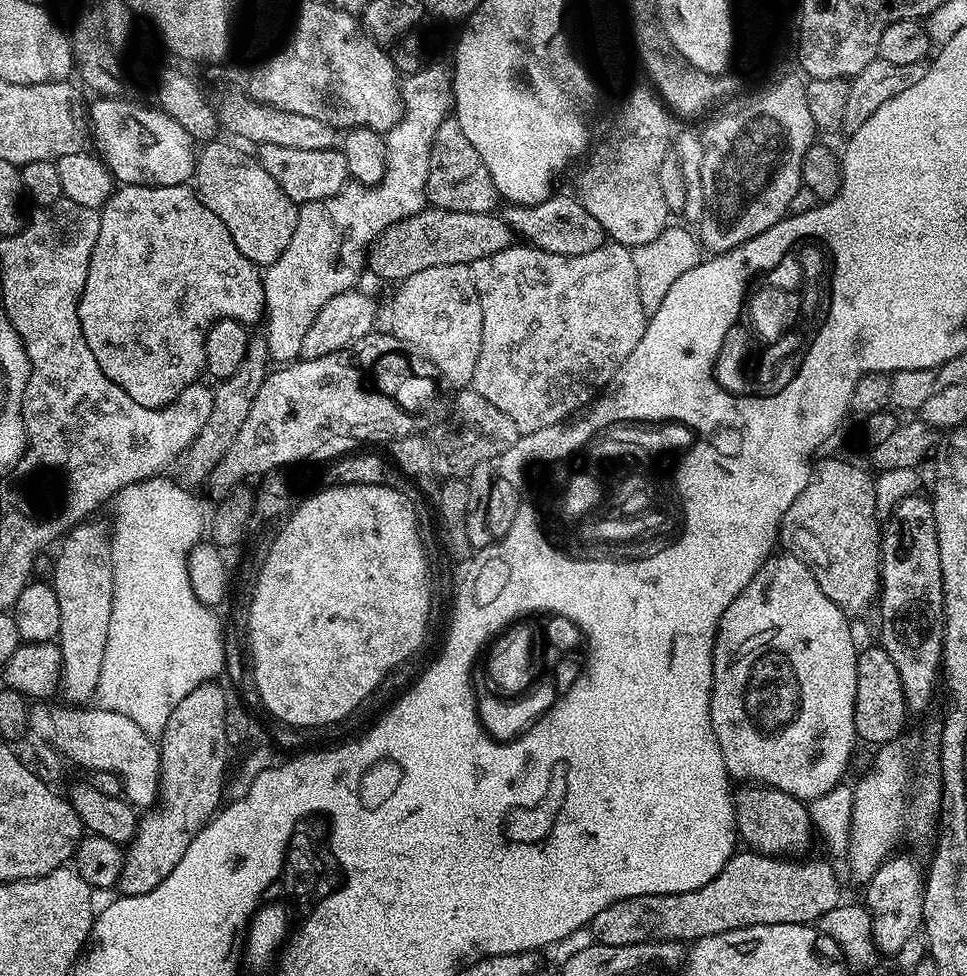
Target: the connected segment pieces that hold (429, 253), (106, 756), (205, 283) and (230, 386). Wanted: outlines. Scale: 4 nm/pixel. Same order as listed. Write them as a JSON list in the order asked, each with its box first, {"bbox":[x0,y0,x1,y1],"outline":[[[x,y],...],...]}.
[{"bbox":[366,206,516,282],"outline":[[[426,206],[418,214],[392,224],[380,235],[366,253],[366,266],[380,278],[403,282],[418,270],[438,265],[472,265],[479,258],[492,257],[513,247],[516,235],[495,213],[464,213]]]},{"bbox":[28,703,160,810],"outline":[[[35,703],[28,711],[29,733],[37,741],[51,745],[67,761],[90,772],[115,773],[121,777],[123,797],[133,807],[144,810],[155,805],[159,797],[160,751],[153,737],[117,711],[99,706],[58,708],[44,704],[47,703]]]},{"bbox":[78,184,266,408],"outline":[[[120,184],[113,191],[111,198],[99,209],[100,225],[98,226],[98,242],[94,242],[94,254],[90,254],[90,270],[86,274],[86,286],[78,302],[78,318],[82,326],[82,334],[86,338],[86,346],[90,346],[90,354],[98,358],[98,366],[110,382],[122,386],[138,406],[147,408],[165,408],[173,404],[186,390],[186,386],[197,383],[205,371],[206,346],[204,337],[212,329],[217,320],[238,320],[245,326],[252,326],[255,320],[263,321],[266,316],[264,306],[264,277],[261,269],[252,264],[251,260],[244,257],[234,244],[229,230],[217,214],[208,210],[200,201],[195,187],[188,184],[178,186],[142,186],[141,184]]]},{"bbox":[174,335,270,490],"outline":[[[249,335],[246,358],[242,358],[242,366],[238,366],[238,370],[234,370],[234,374],[230,378],[219,381],[215,385],[212,394],[212,409],[210,418],[206,418],[206,426],[202,426],[202,430],[198,430],[192,445],[176,459],[174,479],[178,486],[196,490],[199,484],[207,485],[214,466],[218,462],[222,462],[230,442],[234,442],[234,438],[238,438],[238,430],[242,430],[242,422],[246,422],[246,414],[250,414],[250,406],[256,401],[258,386],[262,386],[269,371],[270,353],[267,335]]]}]

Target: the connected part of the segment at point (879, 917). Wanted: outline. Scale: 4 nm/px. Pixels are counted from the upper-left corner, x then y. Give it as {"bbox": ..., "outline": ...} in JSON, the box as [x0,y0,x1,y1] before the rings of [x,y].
{"bbox":[862,854,924,956],"outline":[[[893,854],[876,867],[876,873],[866,881],[868,888],[862,897],[872,915],[872,937],[877,953],[892,956],[908,944],[908,939],[924,926],[924,881],[922,868],[908,856]]]}

